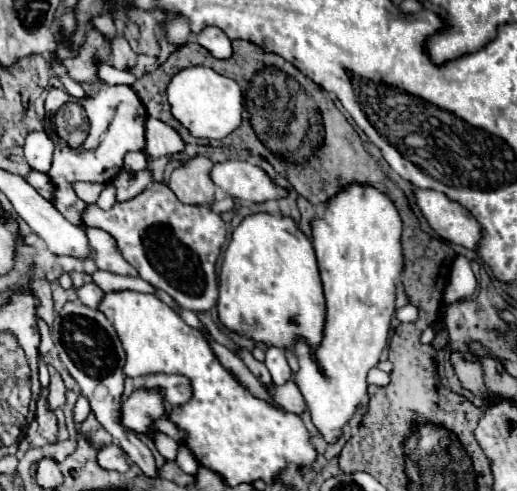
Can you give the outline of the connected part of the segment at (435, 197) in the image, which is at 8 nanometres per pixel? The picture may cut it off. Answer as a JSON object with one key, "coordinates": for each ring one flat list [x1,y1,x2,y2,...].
{"coordinates":[[414,189,418,207,430,227,444,239,466,249,476,249,482,239,482,225,460,203,448,199,440,191]]}

